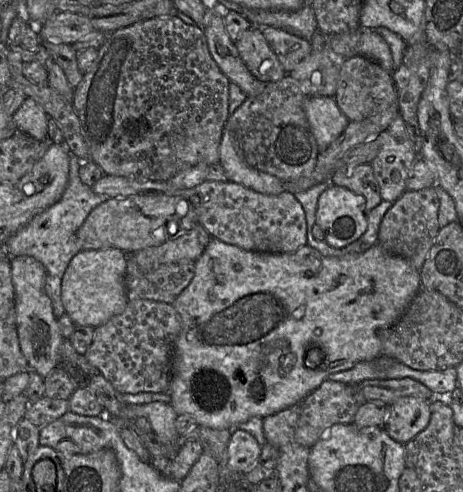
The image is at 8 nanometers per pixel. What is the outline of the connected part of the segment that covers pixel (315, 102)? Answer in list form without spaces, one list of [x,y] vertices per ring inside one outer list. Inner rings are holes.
[[[306,97],[304,110],[319,151],[326,149],[350,122],[339,109],[334,97]]]

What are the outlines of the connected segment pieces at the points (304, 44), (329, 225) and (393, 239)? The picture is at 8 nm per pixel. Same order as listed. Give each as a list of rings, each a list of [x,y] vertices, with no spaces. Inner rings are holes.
[[[271,26],[256,27],[263,33],[287,74],[312,52],[309,40],[288,30]]]
[[[329,185],[319,196],[316,223],[330,246],[342,248],[353,243],[367,229],[364,197],[345,187]]]
[[[435,186],[405,191],[384,214],[378,232],[378,243],[390,254],[405,258],[420,271],[440,230],[440,201]]]

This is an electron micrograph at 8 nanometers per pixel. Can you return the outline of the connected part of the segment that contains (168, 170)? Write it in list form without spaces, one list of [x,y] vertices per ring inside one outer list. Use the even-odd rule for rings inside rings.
[[[160,16],[117,29],[108,36],[98,49],[98,56],[90,69],[84,73],[81,82],[74,88],[72,105],[79,117],[81,131],[92,159],[105,175],[121,176],[137,181],[168,181],[179,172],[199,163],[212,165],[219,162],[219,145],[229,117],[230,80],[223,74],[211,56],[204,31],[197,25],[184,23],[176,16]]]

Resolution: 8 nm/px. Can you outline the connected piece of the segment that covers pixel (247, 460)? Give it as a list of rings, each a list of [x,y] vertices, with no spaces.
[[[233,429],[228,444],[228,465],[237,472],[250,472],[256,465],[262,446],[250,433]]]

